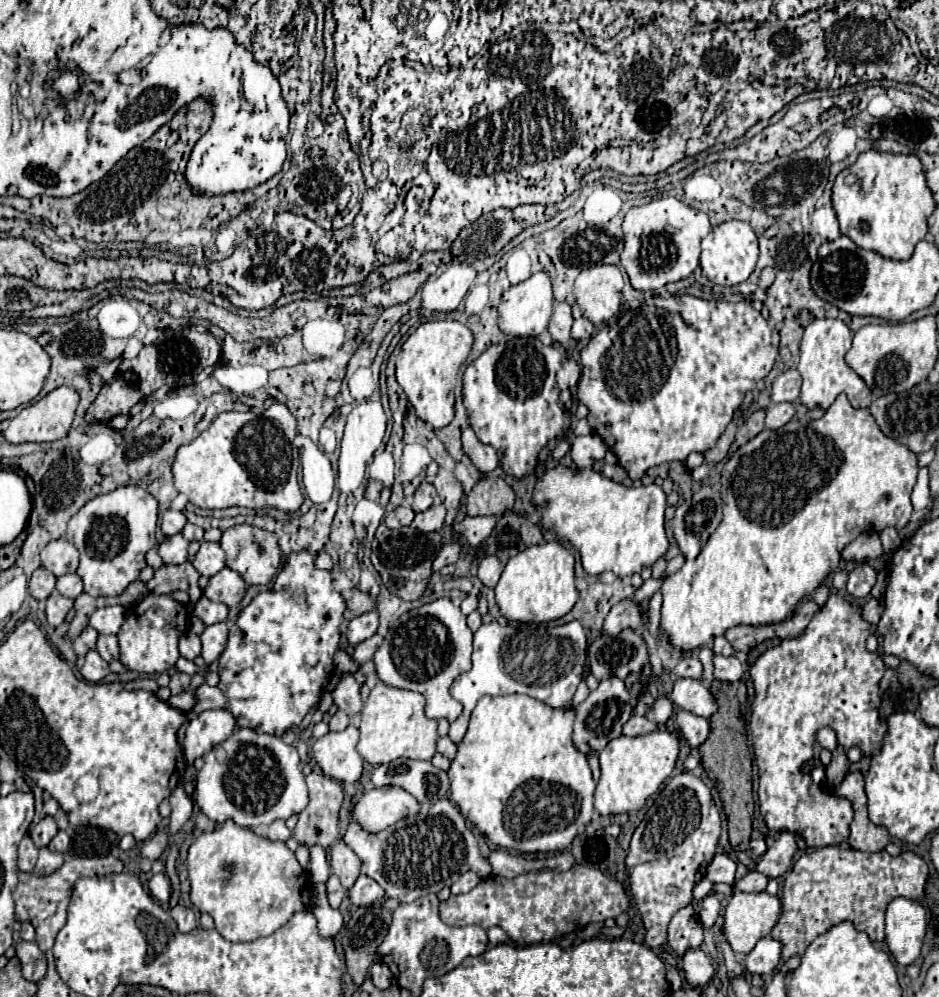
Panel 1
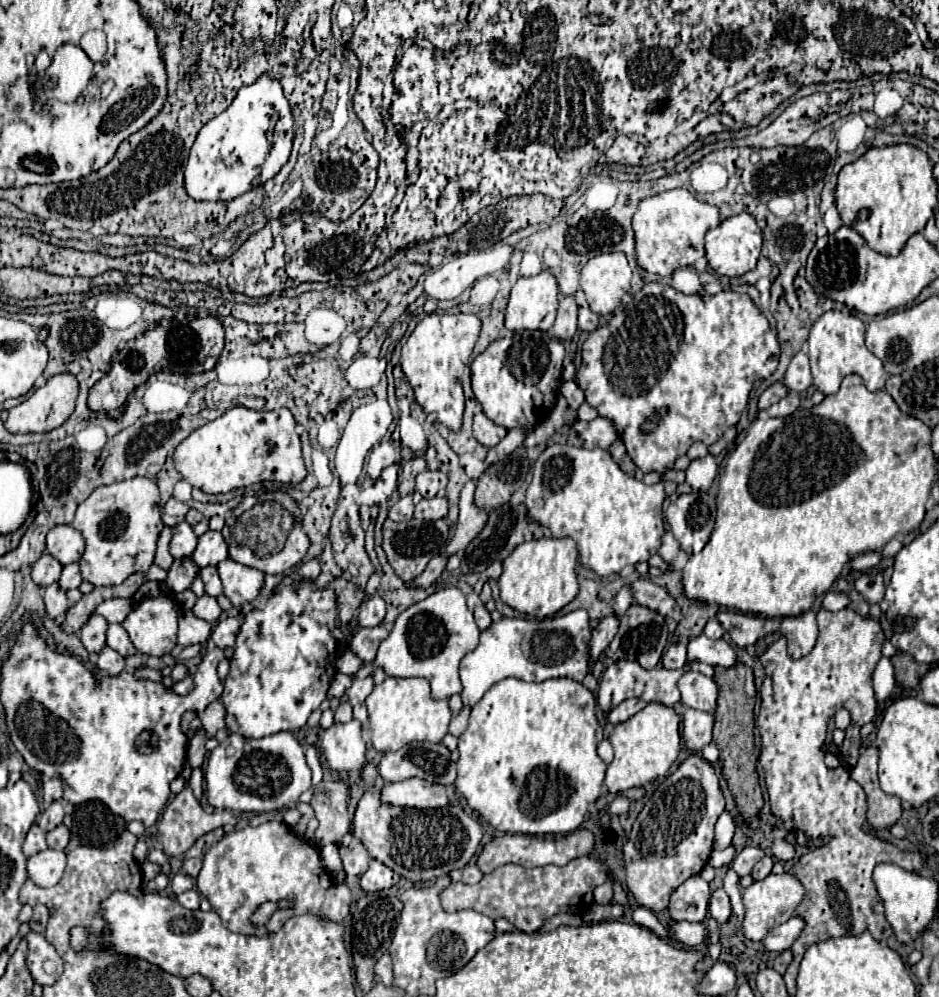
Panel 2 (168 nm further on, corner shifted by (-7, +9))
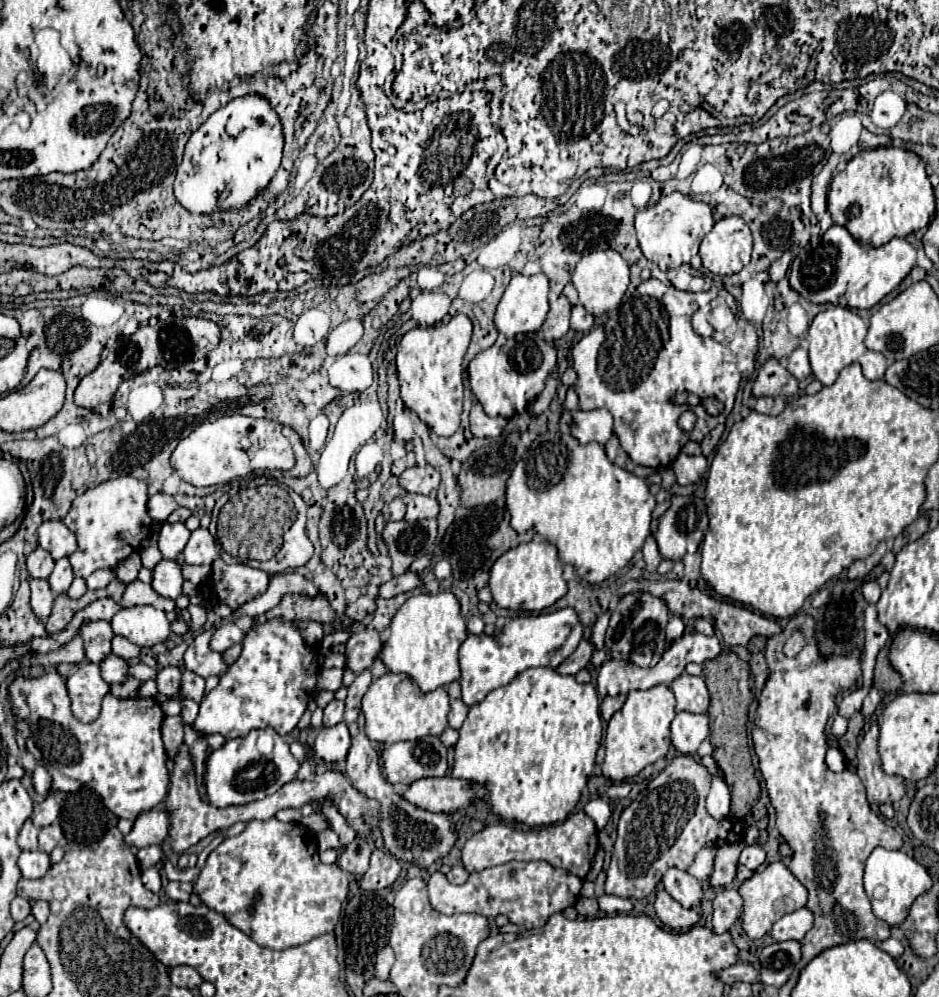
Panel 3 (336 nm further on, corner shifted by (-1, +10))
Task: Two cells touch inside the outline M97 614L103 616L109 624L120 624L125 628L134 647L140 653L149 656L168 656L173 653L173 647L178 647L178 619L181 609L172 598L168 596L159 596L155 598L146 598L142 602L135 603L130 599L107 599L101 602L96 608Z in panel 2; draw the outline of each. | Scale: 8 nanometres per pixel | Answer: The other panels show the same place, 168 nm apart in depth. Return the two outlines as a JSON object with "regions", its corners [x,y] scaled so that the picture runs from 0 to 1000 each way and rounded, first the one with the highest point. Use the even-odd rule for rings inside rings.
{"regions":[[[[169,598],[165,600],[155,600],[151,604],[144,605],[143,611],[138,613],[135,620],[128,627],[133,630],[143,649],[149,655],[159,658],[179,658],[184,655],[184,649],[190,649],[190,621],[193,611],[183,600],[179,598]]],[[[114,601],[103,608],[103,616],[110,618],[116,626],[129,626],[143,611],[144,604],[138,601]]]]}

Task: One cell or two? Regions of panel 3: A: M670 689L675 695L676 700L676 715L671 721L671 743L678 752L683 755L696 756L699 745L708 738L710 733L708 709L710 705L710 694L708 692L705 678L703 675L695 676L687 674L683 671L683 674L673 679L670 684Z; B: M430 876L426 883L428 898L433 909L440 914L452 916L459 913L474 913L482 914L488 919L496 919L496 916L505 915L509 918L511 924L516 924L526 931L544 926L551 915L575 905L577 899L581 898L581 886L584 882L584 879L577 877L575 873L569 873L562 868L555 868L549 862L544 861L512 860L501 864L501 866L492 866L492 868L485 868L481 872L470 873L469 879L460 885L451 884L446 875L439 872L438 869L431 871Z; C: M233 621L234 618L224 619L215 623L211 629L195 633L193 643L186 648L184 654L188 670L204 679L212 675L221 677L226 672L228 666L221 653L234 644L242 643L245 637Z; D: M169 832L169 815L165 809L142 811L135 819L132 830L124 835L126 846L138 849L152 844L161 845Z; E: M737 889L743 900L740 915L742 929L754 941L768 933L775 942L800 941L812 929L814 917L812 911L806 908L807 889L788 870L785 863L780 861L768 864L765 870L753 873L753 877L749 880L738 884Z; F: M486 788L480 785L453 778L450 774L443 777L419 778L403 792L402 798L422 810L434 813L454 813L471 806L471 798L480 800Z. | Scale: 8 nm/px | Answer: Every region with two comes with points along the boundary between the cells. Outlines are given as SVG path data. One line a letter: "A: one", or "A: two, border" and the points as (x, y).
A: two, border (676, 711), (692, 713), (707, 713)
B: one
C: two, border (220, 623), (212, 632), (209, 641), (209, 645), (220, 653)
D: one
E: two, border (805, 907), (799, 907), (789, 913), (785, 913), (772, 924), (770, 932)
F: one

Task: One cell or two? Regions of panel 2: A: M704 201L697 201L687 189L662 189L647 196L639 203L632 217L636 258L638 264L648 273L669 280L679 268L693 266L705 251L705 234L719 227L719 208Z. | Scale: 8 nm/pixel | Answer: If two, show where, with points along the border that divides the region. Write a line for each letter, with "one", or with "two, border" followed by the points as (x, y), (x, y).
A: one

